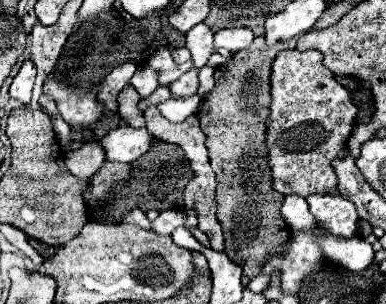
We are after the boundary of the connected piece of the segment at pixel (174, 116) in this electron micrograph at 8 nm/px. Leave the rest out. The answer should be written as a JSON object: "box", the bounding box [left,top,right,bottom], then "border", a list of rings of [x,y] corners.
{"box":[157,94,199,122],"border":[[[195,94],[193,98],[169,98],[167,102],[159,104],[157,110],[171,122],[181,122],[181,120],[187,120],[191,114],[195,116],[197,114],[197,108],[199,108],[199,96]]]}

